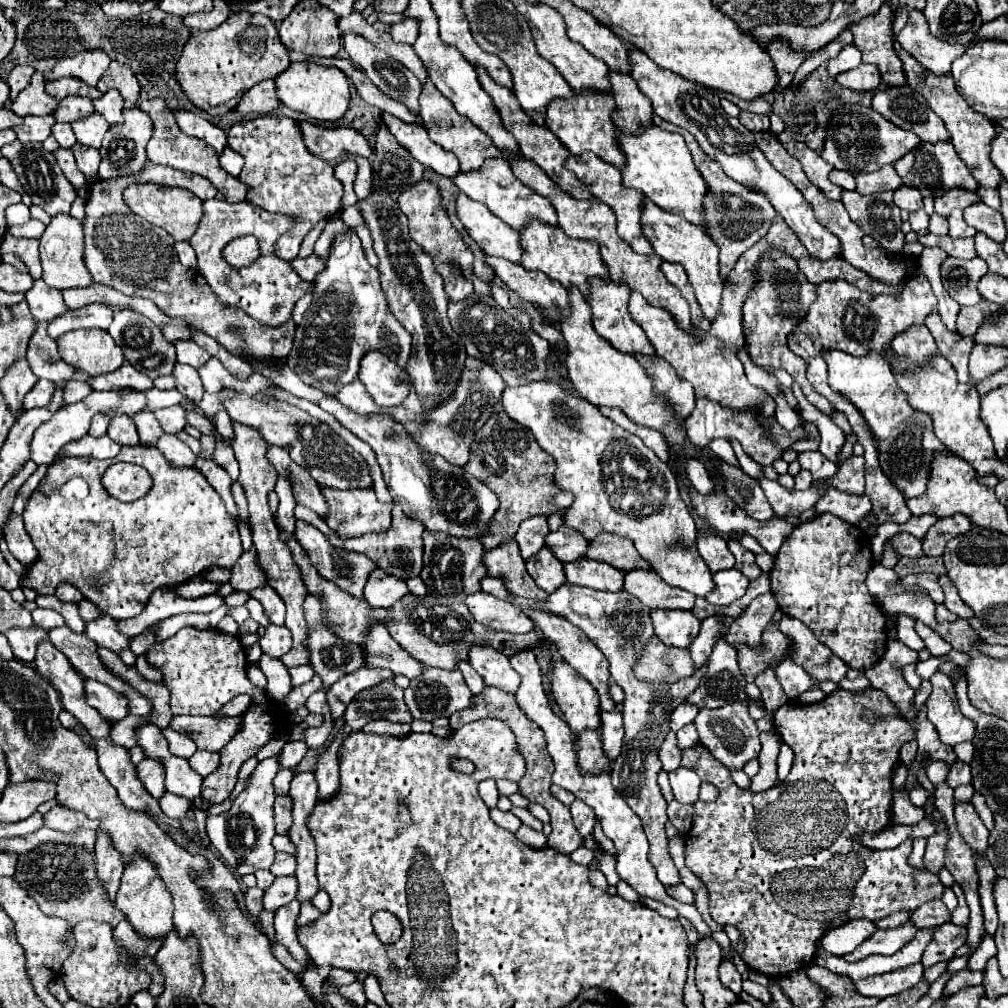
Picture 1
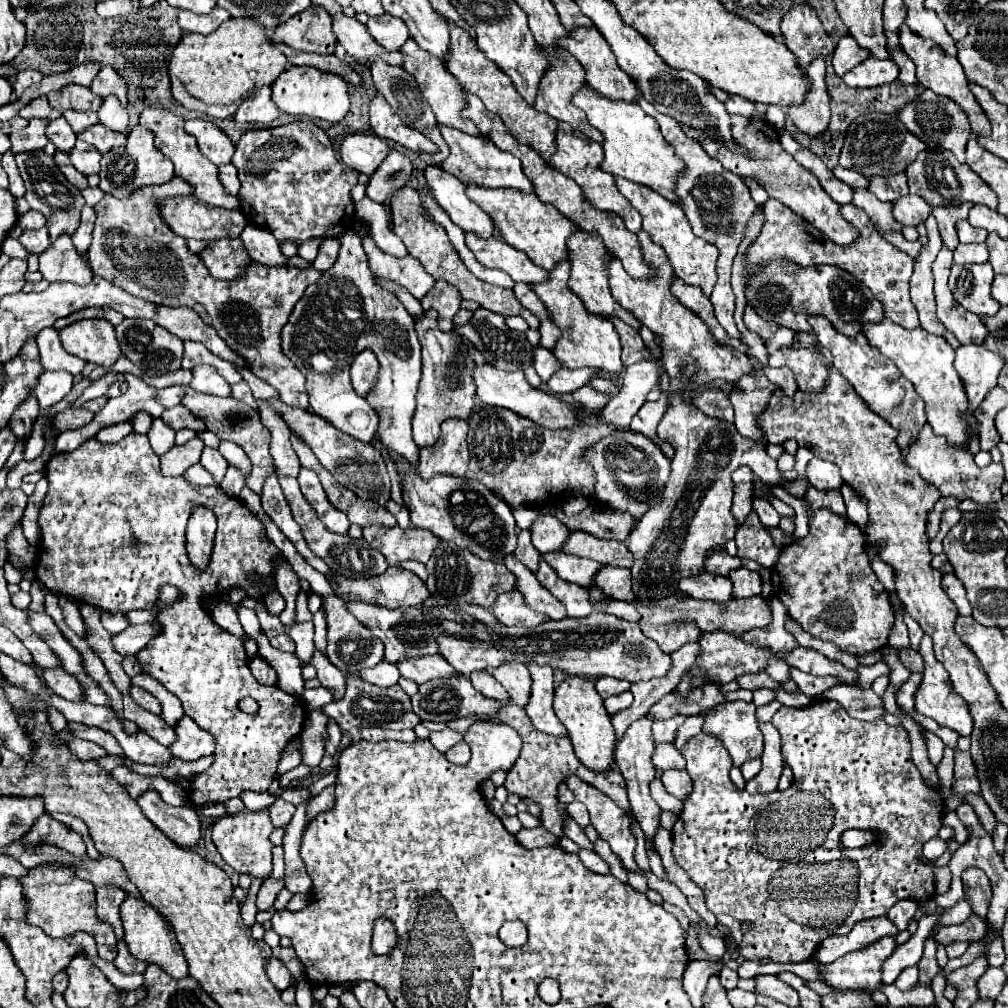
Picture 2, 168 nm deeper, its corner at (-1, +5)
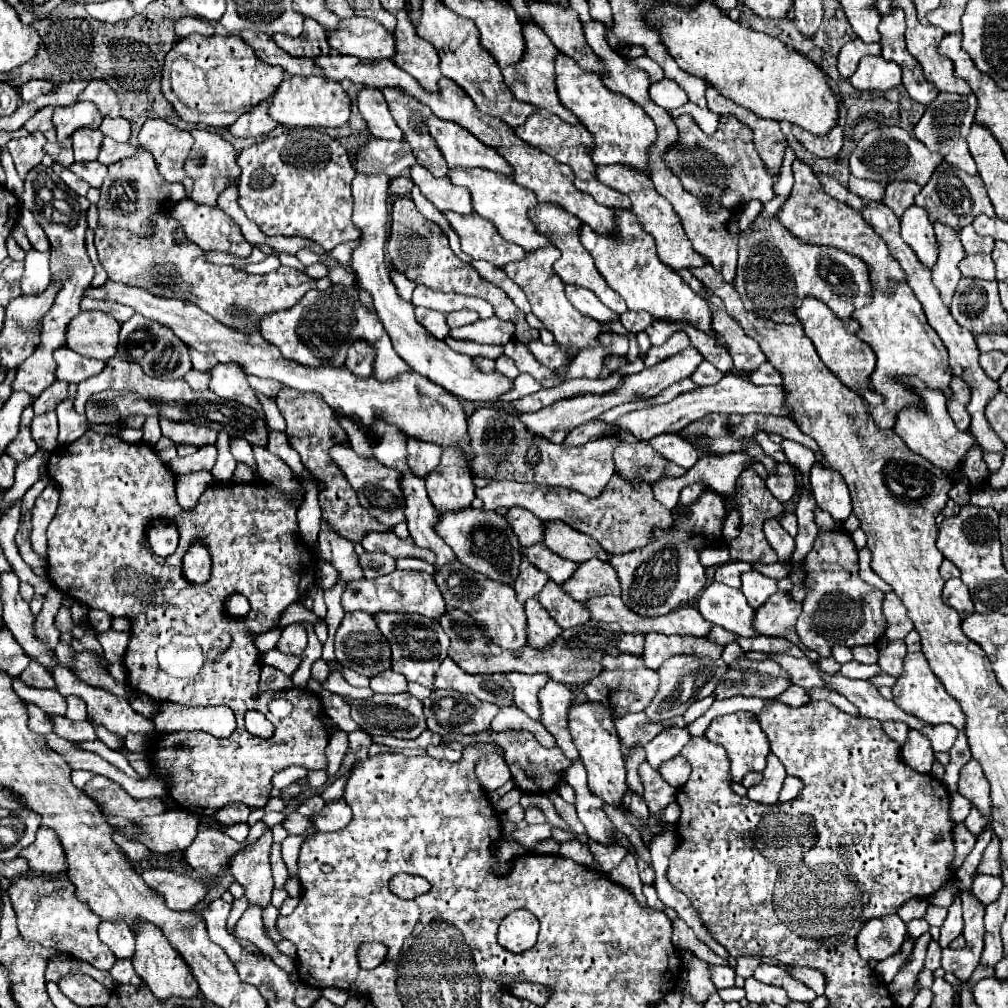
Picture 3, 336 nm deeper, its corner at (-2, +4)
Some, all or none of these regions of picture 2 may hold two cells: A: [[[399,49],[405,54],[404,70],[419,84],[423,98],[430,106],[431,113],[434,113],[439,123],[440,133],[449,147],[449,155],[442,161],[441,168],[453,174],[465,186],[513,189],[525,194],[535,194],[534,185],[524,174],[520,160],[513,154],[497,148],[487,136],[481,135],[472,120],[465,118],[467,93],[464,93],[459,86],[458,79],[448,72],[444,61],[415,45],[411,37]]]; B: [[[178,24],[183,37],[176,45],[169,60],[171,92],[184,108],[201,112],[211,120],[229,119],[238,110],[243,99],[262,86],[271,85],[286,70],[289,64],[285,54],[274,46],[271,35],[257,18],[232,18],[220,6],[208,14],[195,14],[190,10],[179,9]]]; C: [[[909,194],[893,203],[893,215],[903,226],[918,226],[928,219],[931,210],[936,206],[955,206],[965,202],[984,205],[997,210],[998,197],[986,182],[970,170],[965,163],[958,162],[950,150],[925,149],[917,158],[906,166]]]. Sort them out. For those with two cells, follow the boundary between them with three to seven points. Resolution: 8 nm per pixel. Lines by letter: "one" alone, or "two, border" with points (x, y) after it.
A: two, border (439, 125), (454, 127), (466, 133), (481, 136), (488, 141)
B: two, border (230, 18), (226, 19), (209, 33), (186, 32), (184, 34)
C: two, border (909, 194), (916, 193), (932, 207)

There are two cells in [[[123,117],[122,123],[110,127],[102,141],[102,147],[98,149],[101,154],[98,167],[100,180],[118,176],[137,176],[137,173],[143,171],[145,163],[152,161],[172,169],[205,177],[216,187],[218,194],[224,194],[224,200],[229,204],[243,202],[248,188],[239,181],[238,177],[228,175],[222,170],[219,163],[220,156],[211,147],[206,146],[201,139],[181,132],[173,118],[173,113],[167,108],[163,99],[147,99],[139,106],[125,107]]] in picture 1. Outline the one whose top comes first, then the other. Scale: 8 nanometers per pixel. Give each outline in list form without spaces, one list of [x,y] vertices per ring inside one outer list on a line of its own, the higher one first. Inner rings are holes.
[[[147,99],[138,107],[140,111],[144,111],[151,117],[154,128],[153,135],[146,146],[148,161],[190,174],[201,175],[201,177],[205,177],[216,187],[218,194],[224,194],[225,202],[229,204],[243,202],[248,188],[239,181],[238,177],[228,175],[222,170],[221,163],[219,163],[220,156],[211,147],[206,146],[206,143],[201,141],[201,139],[184,135],[181,132],[176,120],[173,118],[173,113],[167,108],[167,104],[165,104],[163,99]]]
[[[138,106],[125,107],[122,123],[112,125],[102,141],[102,147],[98,149],[101,154],[101,162],[98,167],[98,178],[108,180],[118,176],[137,176],[143,171],[148,161],[146,153],[147,142],[151,139],[154,128],[151,117],[140,111]]]

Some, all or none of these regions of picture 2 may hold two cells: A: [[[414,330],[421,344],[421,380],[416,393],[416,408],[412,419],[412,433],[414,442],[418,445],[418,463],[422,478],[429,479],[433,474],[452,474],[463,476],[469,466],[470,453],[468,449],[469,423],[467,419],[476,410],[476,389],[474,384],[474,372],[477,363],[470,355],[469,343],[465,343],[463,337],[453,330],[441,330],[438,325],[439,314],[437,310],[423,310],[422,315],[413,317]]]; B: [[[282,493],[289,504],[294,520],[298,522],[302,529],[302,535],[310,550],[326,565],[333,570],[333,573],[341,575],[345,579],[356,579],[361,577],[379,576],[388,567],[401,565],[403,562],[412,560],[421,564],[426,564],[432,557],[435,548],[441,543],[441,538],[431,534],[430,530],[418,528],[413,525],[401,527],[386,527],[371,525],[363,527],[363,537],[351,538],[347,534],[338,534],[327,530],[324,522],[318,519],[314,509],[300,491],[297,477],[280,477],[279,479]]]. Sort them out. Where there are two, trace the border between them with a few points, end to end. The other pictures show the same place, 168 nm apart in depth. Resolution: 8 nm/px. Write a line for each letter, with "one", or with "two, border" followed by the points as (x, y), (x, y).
A: two, border (466, 419), (448, 417), (441, 423), (436, 441), (432, 445), (419, 448)
B: two, border (363, 536), (382, 555), (389, 566)

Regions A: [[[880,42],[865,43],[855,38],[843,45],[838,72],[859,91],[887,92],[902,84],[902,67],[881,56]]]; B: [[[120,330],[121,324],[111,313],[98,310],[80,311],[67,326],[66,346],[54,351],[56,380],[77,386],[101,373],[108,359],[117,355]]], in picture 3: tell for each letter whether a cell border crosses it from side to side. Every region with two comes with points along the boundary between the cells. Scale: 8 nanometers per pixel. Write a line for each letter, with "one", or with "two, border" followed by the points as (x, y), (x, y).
A: two, border (880, 56), (864, 56), (849, 79)
B: two, border (65, 346), (80, 354), (106, 361)

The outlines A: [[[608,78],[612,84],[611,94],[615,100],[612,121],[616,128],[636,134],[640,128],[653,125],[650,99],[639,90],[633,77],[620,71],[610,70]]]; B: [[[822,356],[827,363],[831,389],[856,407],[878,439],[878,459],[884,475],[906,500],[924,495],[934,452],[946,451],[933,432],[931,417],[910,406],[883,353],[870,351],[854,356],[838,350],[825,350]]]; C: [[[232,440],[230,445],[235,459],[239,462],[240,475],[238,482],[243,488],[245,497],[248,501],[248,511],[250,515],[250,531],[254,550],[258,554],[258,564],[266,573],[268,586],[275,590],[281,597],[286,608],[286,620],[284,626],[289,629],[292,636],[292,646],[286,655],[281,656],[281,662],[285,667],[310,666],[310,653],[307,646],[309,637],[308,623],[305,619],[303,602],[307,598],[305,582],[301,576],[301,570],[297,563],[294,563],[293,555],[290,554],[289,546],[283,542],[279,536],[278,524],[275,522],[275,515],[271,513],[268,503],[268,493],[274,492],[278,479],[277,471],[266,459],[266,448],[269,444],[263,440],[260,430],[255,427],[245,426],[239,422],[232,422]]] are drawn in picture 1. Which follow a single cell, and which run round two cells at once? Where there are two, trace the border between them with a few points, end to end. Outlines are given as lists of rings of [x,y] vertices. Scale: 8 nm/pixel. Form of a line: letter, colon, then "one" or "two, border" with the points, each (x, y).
A: one
B: one
C: one

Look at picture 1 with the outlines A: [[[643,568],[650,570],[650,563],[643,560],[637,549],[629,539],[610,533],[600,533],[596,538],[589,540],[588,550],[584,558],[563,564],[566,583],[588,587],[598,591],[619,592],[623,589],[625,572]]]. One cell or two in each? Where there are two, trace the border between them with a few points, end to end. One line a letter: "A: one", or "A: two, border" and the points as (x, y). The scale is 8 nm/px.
A: two, border (584, 557), (587, 556), (594, 560), (606, 562), (624, 572)

